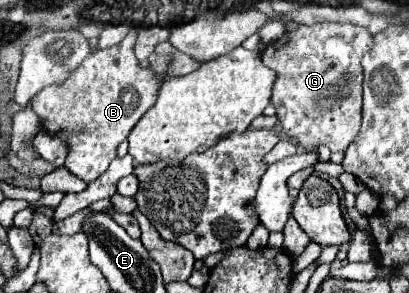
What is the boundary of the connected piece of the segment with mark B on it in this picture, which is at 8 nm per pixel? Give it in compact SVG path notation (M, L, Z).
M131 29L121 43L93 51L67 81L45 87L31 101L31 109L41 119L41 127L51 137L65 141L67 159L63 165L85 183L95 181L107 171L109 163L117 157L119 143L127 139L143 113L155 103L161 89L161 77L153 69L139 65L133 53L135 41L137 29Z

